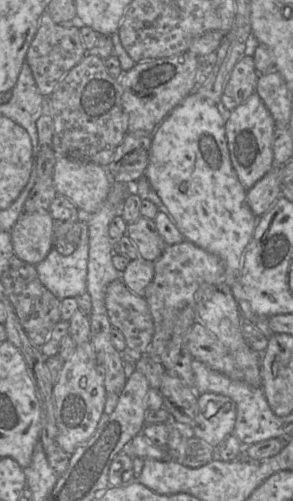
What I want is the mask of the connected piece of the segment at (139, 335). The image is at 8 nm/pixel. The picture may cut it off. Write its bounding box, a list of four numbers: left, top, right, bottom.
[105,279,154,353]

